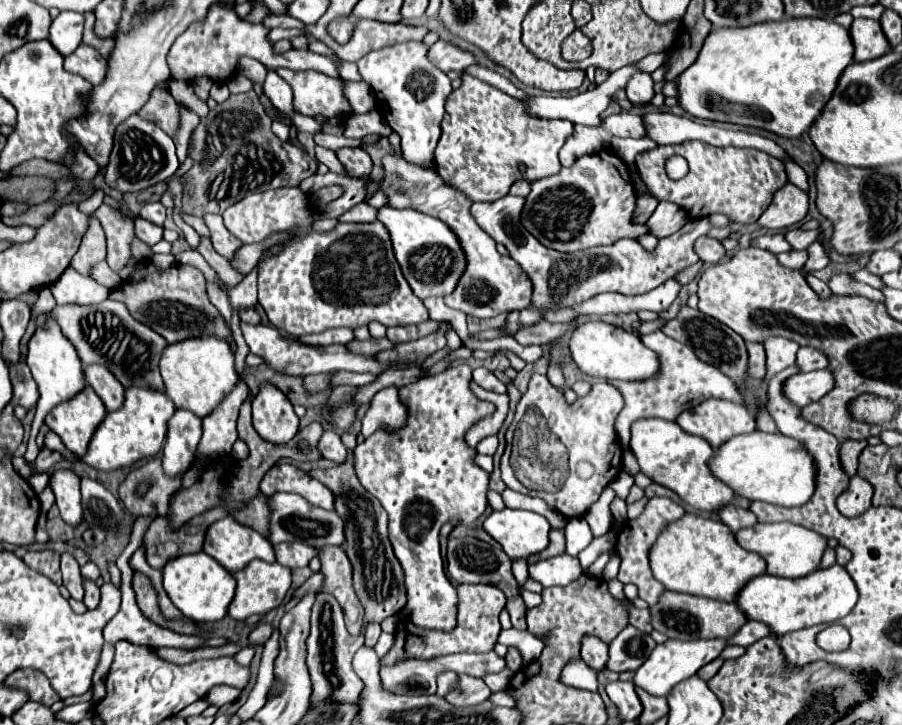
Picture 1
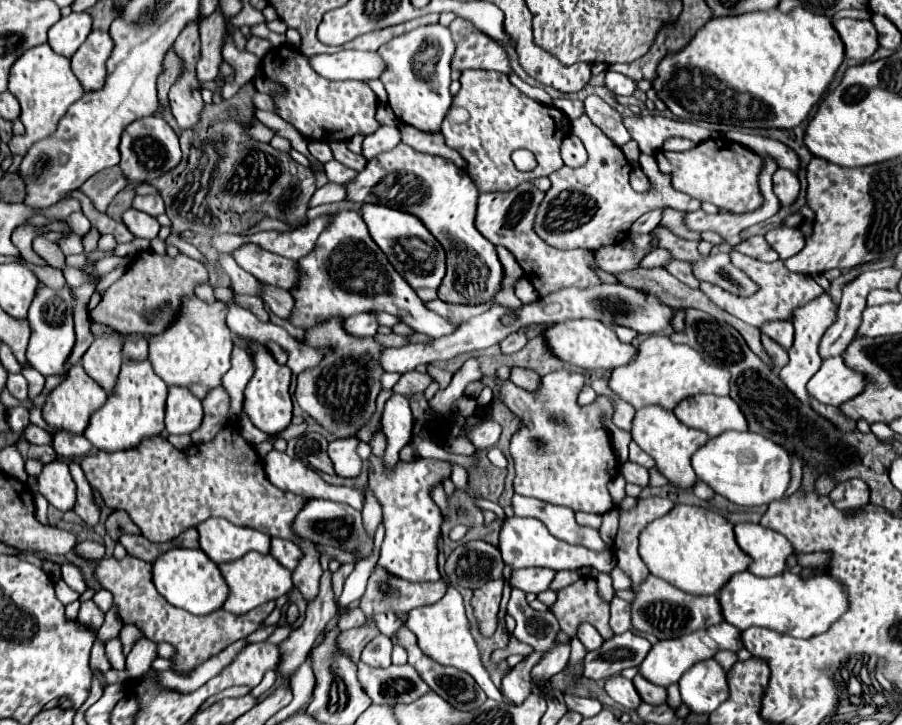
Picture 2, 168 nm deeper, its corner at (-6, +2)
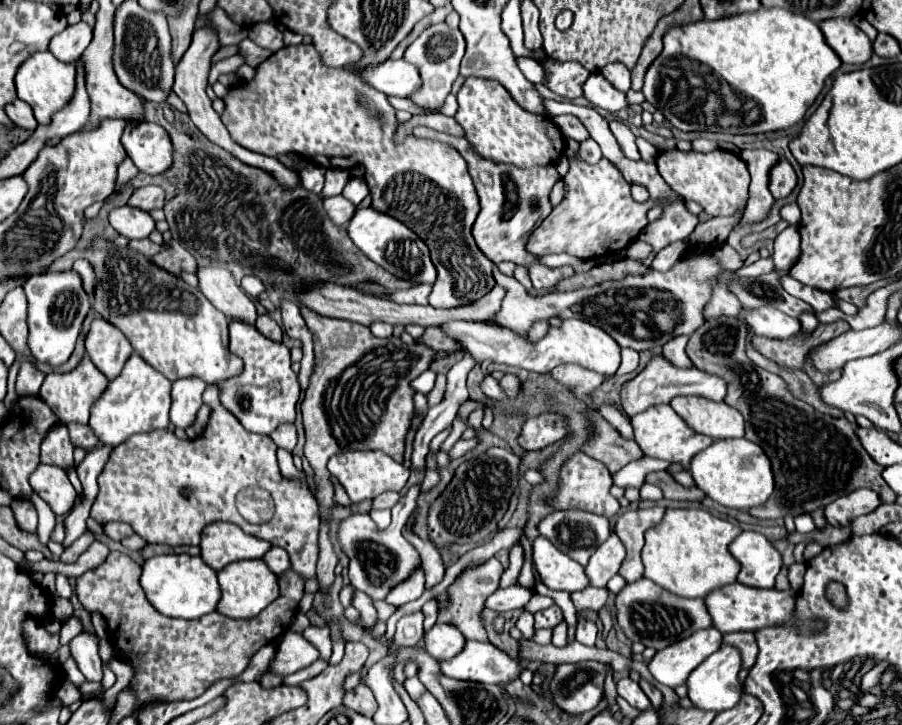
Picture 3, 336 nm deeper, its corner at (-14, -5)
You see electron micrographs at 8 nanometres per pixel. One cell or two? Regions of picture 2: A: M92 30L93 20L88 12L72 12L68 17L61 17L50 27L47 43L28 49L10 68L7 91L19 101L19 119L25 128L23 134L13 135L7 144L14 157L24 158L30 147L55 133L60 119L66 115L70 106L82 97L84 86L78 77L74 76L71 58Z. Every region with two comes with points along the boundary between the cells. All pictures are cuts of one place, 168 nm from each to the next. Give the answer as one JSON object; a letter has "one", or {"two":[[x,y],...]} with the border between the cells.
{"A":{"two":[[47,41],[56,52],[70,58]]}}

